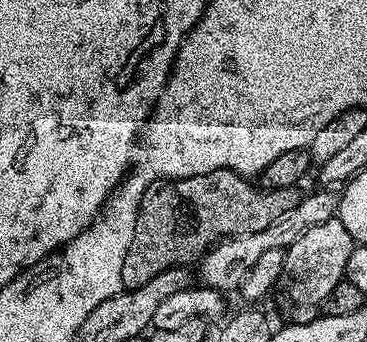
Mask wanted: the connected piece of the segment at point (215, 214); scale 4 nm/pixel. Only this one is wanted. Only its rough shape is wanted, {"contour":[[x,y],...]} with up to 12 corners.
{"contour":[[232,170],[151,184],[123,289],[268,230],[301,187]]}

